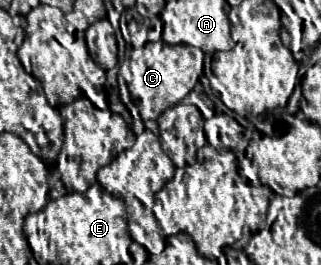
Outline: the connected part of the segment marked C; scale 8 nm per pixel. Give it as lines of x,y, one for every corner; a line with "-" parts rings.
131,34
128,62
120,65
119,74
126,81
132,97
137,97
140,116
144,123
157,120
168,108
178,104
198,82
203,72
204,53
192,46
172,46
162,40
149,42
147,34

